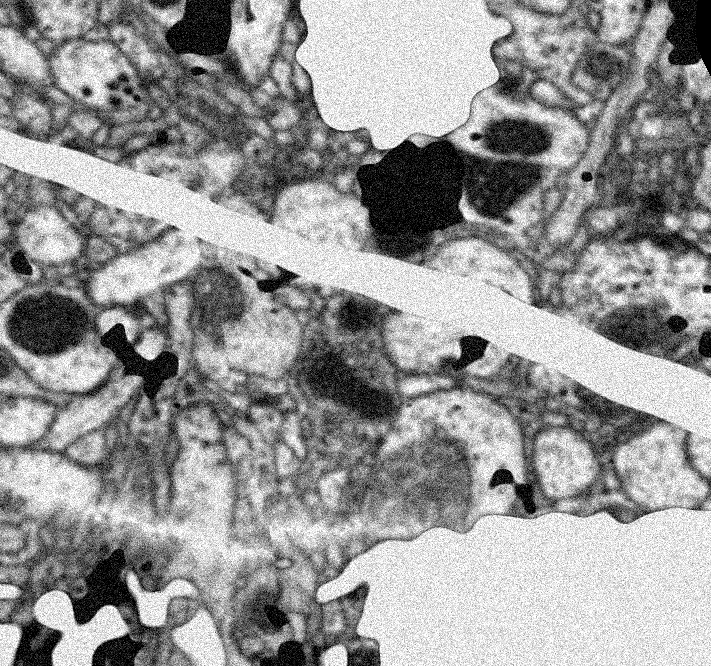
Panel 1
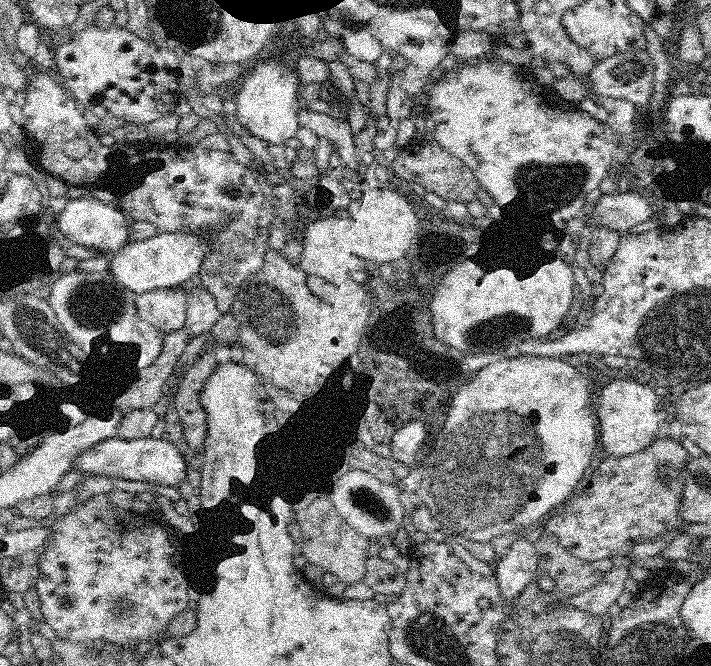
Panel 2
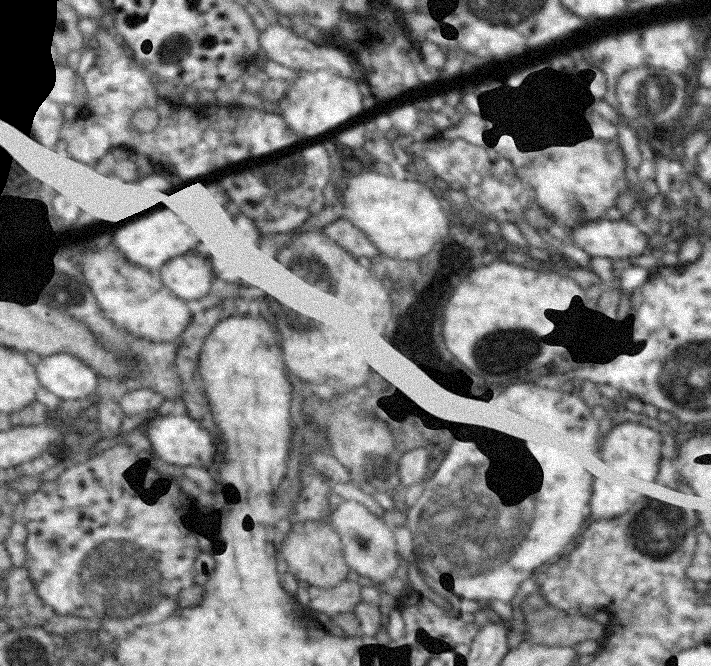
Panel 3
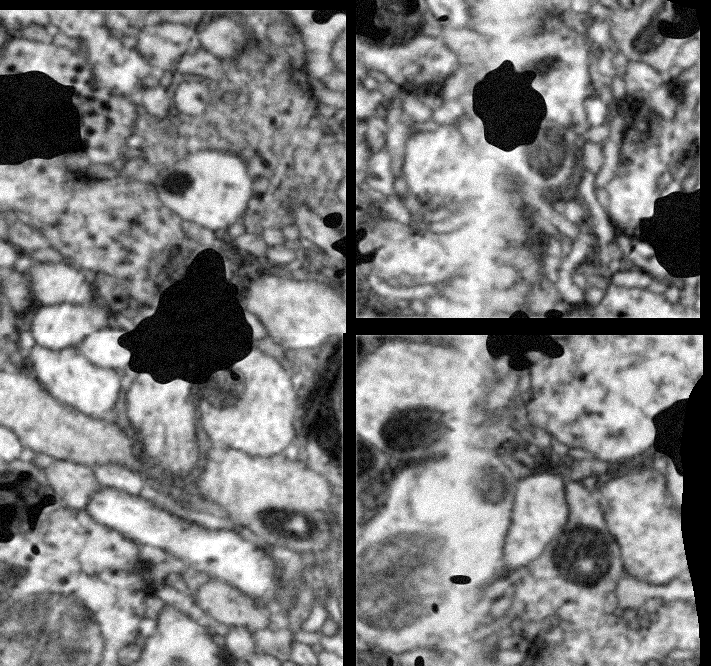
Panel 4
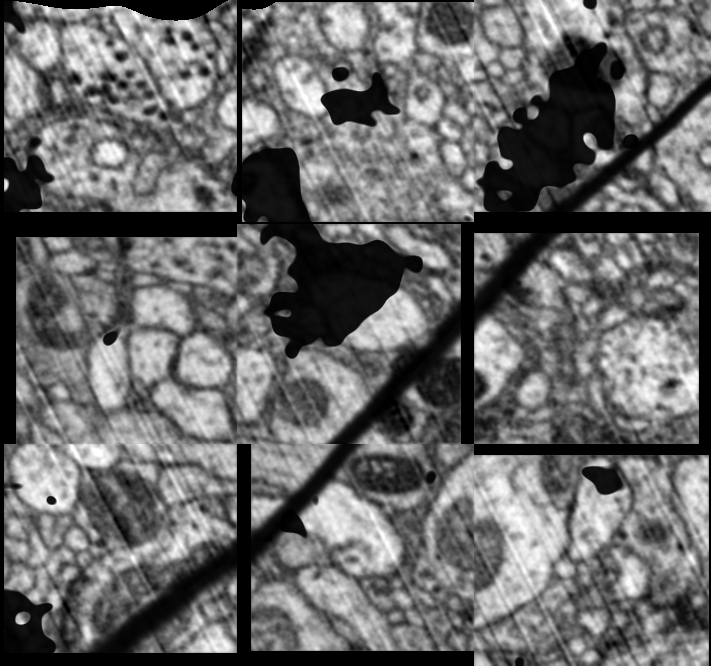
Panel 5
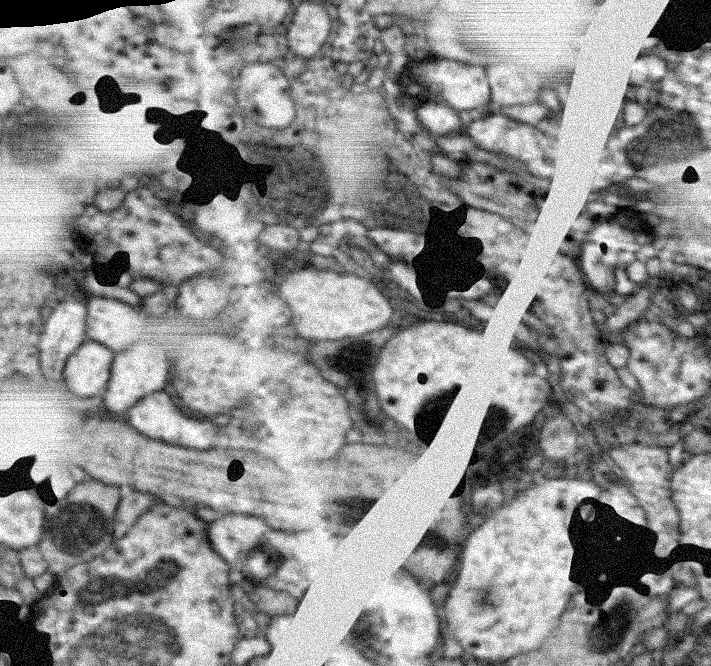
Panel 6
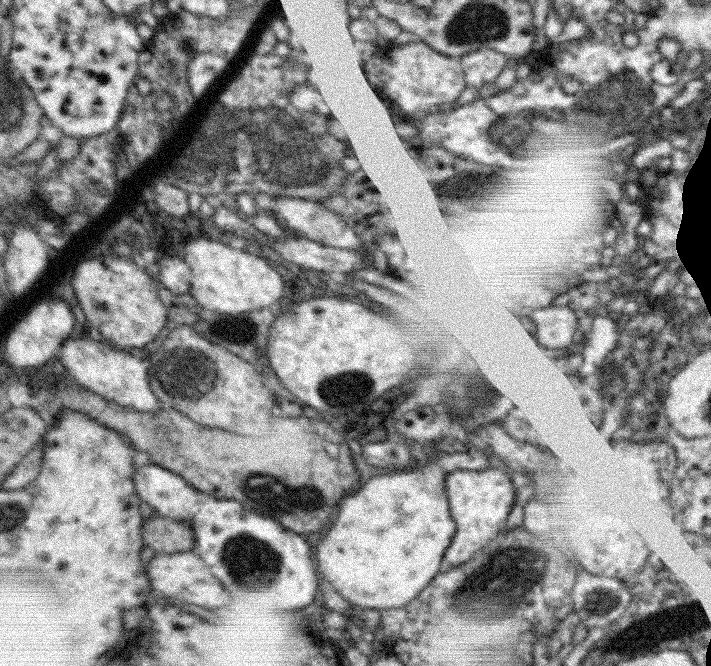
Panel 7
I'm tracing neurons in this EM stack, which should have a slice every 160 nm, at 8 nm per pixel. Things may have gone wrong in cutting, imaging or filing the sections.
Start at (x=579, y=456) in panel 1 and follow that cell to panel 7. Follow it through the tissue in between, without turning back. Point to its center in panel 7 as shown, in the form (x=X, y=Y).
(x=479, y=500)

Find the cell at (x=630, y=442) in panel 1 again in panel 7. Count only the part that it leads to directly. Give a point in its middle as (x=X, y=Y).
(x=605, y=529)

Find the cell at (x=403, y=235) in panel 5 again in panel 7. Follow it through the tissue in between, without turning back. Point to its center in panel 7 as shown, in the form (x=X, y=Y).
(x=323, y=225)

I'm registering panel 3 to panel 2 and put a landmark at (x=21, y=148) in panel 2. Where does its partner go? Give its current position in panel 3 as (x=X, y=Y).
(x=87, y=120)

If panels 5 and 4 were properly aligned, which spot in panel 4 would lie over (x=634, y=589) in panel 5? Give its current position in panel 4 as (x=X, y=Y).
(x=557, y=608)

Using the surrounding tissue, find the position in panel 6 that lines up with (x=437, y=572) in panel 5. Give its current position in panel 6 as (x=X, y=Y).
(x=457, y=632)

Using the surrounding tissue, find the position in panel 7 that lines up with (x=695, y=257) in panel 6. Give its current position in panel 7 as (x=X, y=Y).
(x=649, y=230)

